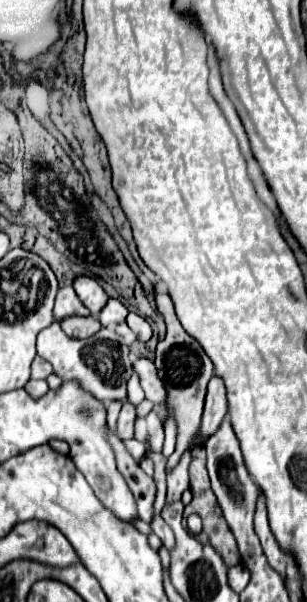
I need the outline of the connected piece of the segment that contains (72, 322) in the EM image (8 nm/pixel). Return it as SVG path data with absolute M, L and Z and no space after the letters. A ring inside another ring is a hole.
M70 315L70 317L64 317L60 321L60 325L62 325L62 331L68 337L74 337L74 339L86 339L86 337L94 335L102 327L100 321L94 315L88 315L88 317Z

